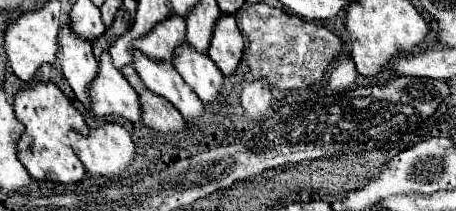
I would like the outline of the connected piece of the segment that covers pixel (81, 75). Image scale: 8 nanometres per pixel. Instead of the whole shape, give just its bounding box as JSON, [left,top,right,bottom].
[58,22,98,108]

